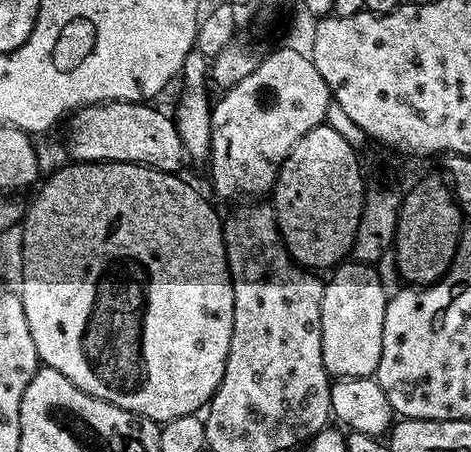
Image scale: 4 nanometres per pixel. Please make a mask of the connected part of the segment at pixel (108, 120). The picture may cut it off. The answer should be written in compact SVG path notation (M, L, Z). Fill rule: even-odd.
M98 102L95 106L81 106L69 115L65 126L66 150L74 162L131 162L173 174L181 171L186 158L173 117L157 110L154 104Z

